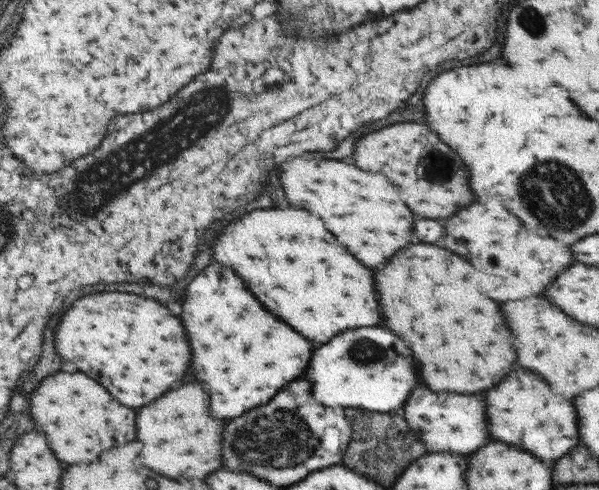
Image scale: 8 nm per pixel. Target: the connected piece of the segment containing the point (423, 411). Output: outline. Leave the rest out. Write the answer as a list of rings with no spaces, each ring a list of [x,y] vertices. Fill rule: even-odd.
[[[416,388],[408,406],[404,406],[402,417],[418,433],[421,442],[427,446],[428,453],[450,452],[451,454],[468,455],[494,441],[488,424],[486,424],[486,406],[480,396],[462,396],[448,392],[432,392],[428,388]]]

